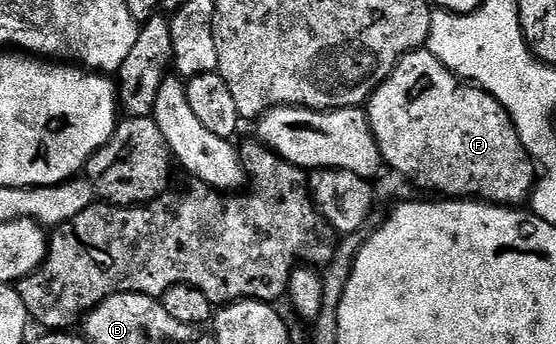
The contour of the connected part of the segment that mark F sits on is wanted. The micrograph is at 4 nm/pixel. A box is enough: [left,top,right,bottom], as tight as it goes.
[364,48,536,208]

